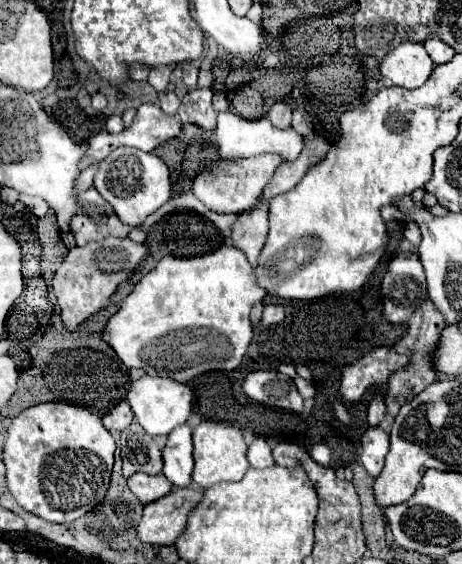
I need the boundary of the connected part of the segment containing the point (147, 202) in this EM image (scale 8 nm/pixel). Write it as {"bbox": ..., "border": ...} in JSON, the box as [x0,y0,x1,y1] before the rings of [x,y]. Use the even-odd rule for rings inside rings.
{"bbox":[95,148,171,226],"border":[[[117,148],[101,164],[95,174],[97,192],[113,206],[127,226],[141,226],[147,216],[157,212],[171,198],[171,178],[165,162],[137,148]]]}

